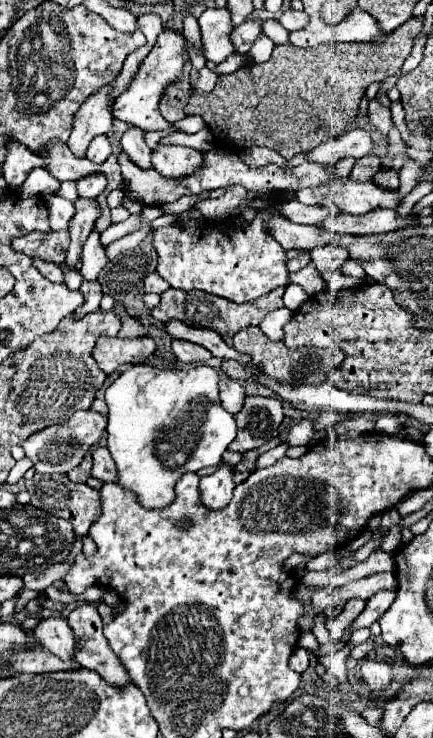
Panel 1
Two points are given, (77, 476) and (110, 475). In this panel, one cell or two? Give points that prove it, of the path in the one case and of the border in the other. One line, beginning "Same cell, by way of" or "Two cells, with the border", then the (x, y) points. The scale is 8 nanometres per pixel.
Two cells, with the border (92, 451), (92, 477)

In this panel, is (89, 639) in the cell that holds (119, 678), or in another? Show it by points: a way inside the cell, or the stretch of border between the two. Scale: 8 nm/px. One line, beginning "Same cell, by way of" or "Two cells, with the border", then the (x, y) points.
Same cell, by way of (108, 655)

